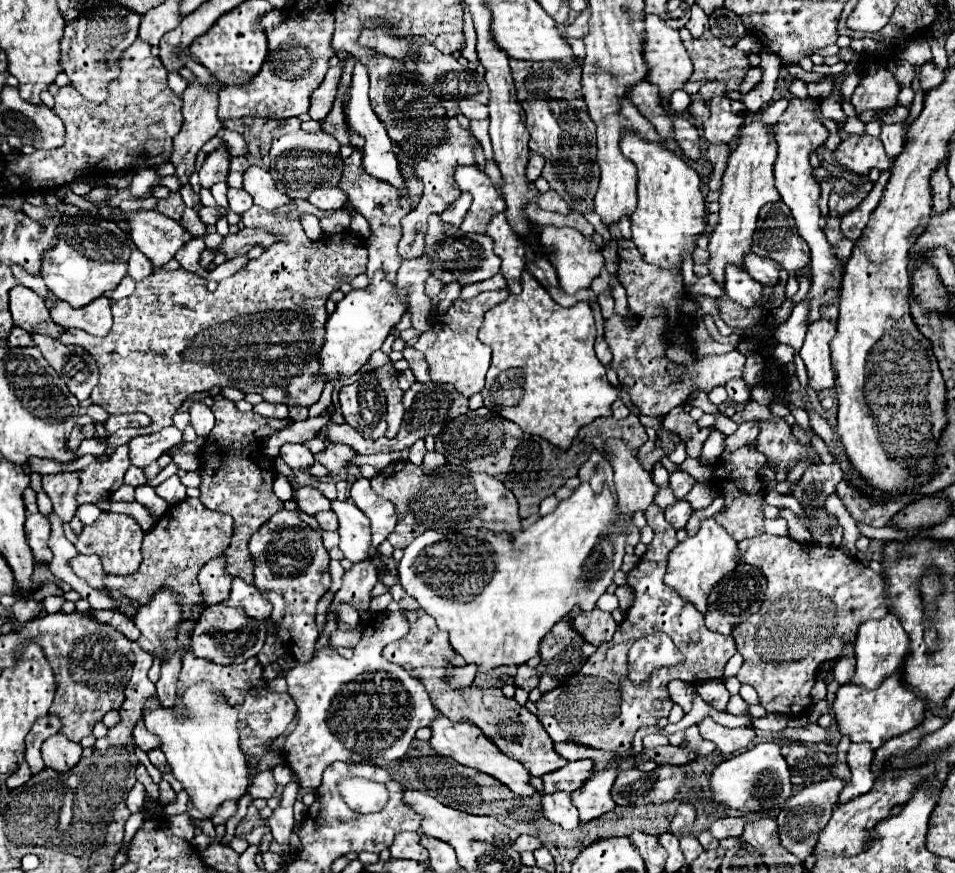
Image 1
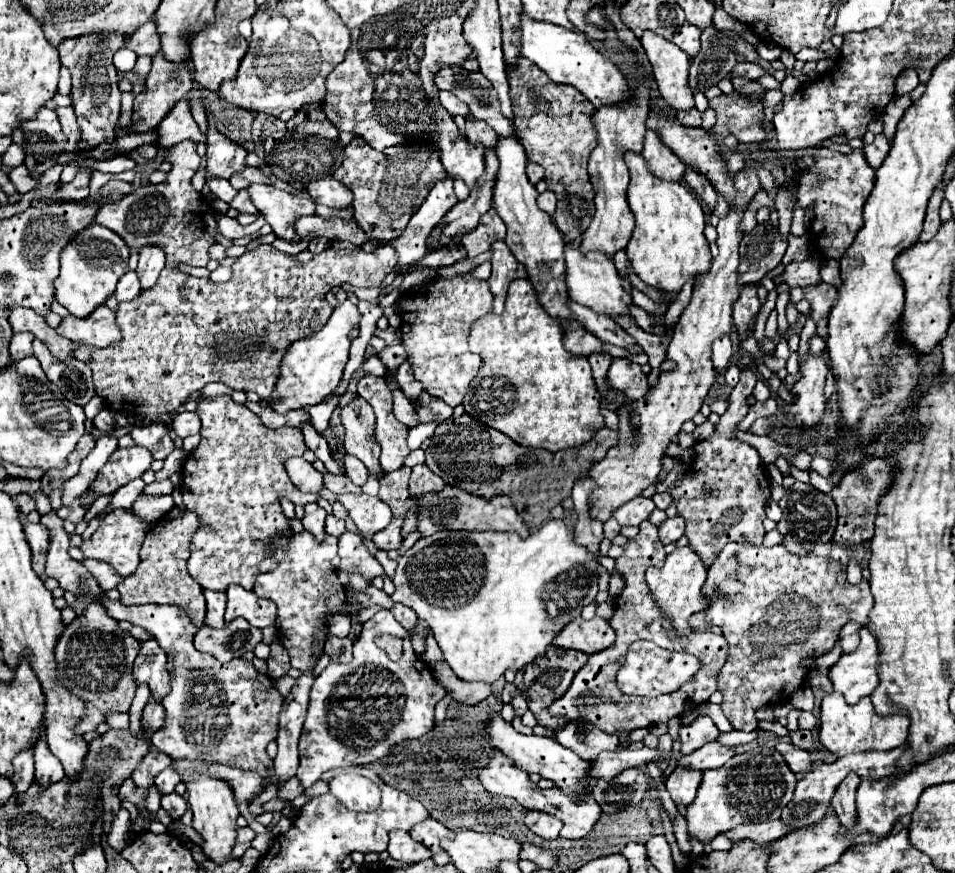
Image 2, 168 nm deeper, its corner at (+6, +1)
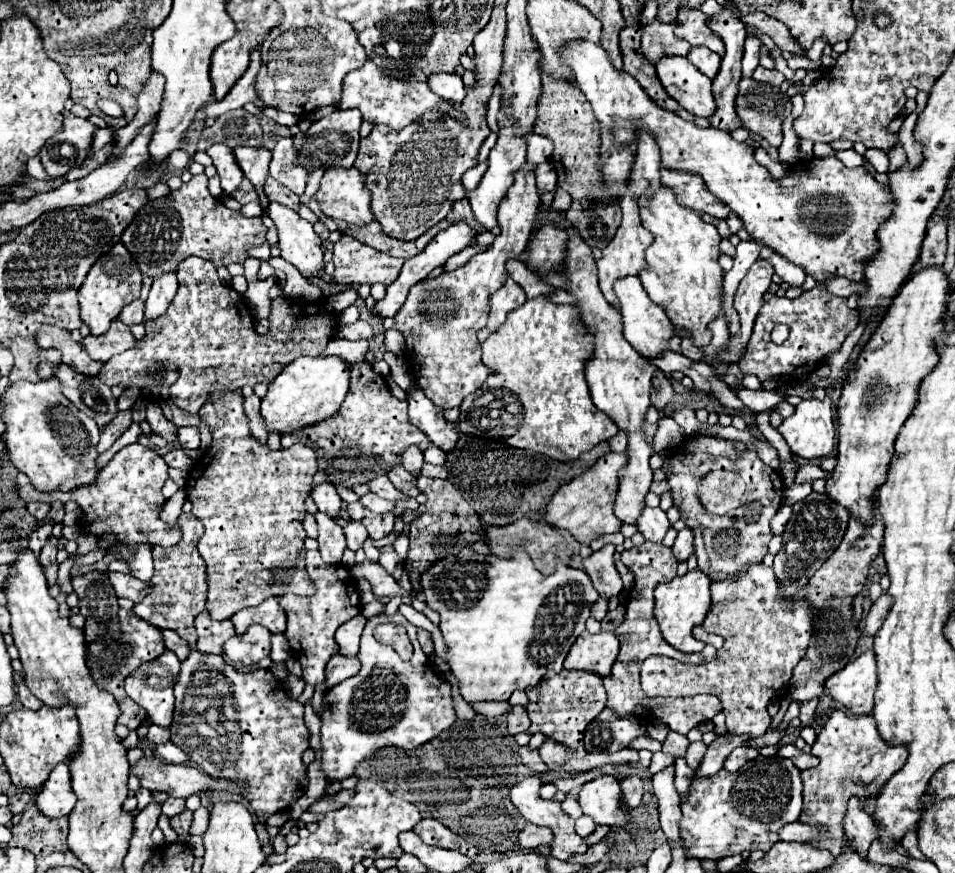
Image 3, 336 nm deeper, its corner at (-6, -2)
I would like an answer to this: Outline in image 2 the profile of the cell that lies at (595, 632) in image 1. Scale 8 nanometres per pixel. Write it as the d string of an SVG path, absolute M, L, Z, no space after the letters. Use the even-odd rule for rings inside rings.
M579 617L571 621L555 637L553 645L559 649L575 649L575 651L583 651L591 655L591 653L607 649L613 641L615 641L615 631L605 619L593 617L591 621L585 621Z

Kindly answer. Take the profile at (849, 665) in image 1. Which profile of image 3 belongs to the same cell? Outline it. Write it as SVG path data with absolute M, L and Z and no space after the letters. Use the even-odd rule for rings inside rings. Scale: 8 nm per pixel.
M883 592L883 596L871 606L869 614L867 614L865 620L863 620L863 628L861 628L861 632L863 632L865 636L875 636L875 634L877 634L879 626L883 624L883 618L885 618L889 606L891 606L891 598Z

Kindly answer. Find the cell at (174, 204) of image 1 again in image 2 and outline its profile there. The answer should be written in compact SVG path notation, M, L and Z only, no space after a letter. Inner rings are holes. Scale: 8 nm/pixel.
M185 141L169 149L167 161L173 163L173 169L167 175L167 181L161 185L151 185L143 191L133 191L119 201L105 203L95 217L97 225L103 225L117 233L125 245L139 253L145 245L157 245L165 251L169 265L195 265L205 267L209 263L209 247L219 235L217 213L207 201L193 189L191 177L199 169L201 157L195 151L195 143Z

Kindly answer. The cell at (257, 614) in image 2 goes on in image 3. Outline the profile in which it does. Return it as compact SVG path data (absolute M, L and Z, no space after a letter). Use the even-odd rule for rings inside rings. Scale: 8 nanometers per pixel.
M267 598L267 602L261 602L259 606L239 610L235 616L231 616L231 622L235 624L237 634L243 634L253 624L265 626L271 634L283 634L287 628L287 616L277 598Z

